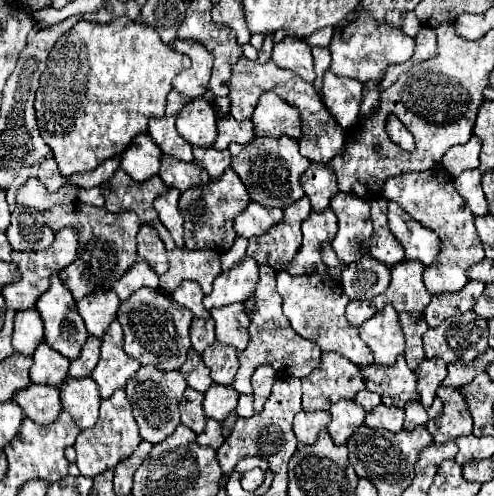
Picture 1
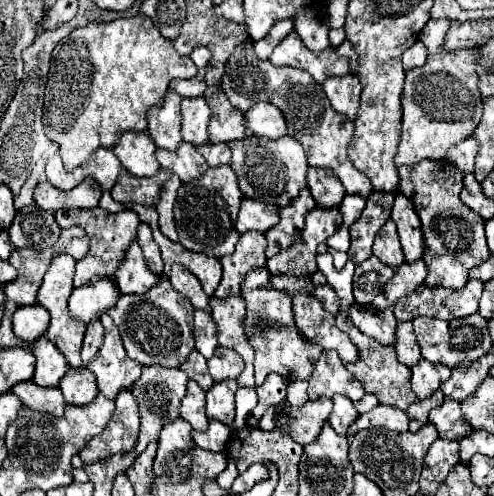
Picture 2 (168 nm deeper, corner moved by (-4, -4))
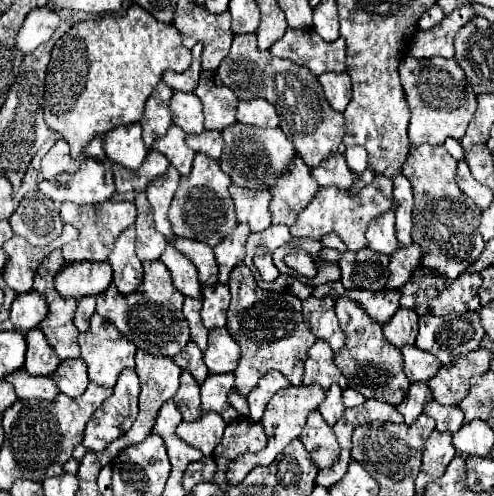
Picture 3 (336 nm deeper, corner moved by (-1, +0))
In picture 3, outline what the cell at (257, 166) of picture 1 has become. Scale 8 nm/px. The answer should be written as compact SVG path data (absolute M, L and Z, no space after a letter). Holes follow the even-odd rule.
M244 123L230 125L222 131L224 135L224 153L220 157L220 167L226 175L230 175L232 183L248 189L270 189L280 173L286 171L288 163L294 159L296 151L292 141L282 133L280 127L276 129L260 129L250 127Z

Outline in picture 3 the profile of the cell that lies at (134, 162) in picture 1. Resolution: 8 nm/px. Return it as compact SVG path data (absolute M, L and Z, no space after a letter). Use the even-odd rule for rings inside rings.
M140 123L120 125L112 129L104 137L104 151L114 163L128 167L128 169L138 169L148 153L142 141Z

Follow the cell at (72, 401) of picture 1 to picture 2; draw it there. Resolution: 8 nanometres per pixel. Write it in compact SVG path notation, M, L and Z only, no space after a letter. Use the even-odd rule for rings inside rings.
M69 369L59 383L59 389L67 405L89 405L99 393L95 375L89 369Z

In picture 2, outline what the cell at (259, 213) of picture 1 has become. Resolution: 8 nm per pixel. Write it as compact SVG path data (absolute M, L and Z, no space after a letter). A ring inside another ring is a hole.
M243 199L235 227L239 233L251 231L251 229L263 233L265 229L277 225L277 221L279 221L279 211L275 205L267 205L253 199Z

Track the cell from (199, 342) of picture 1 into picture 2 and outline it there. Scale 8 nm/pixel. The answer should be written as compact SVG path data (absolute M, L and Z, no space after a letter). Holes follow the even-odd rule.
M195 311L193 319L193 335L195 335L195 349L209 359L215 353L217 347L217 329L215 321L205 311Z

